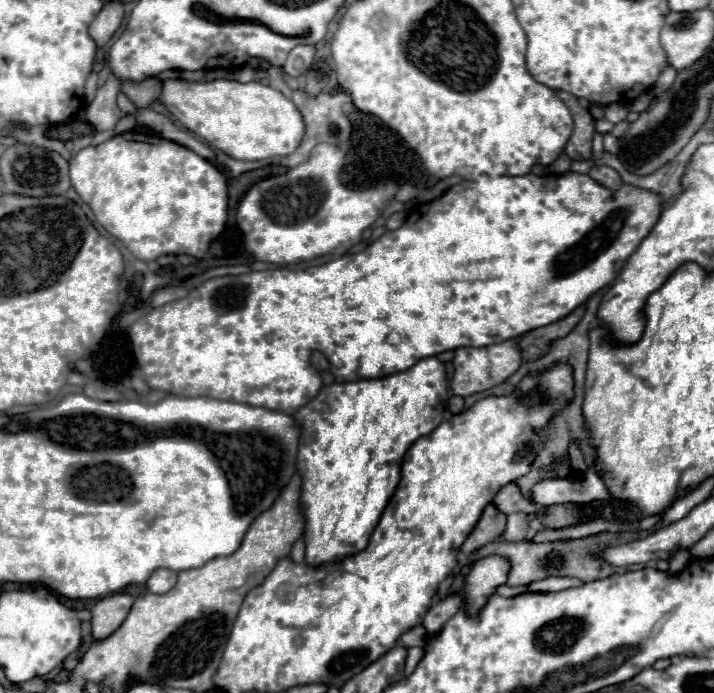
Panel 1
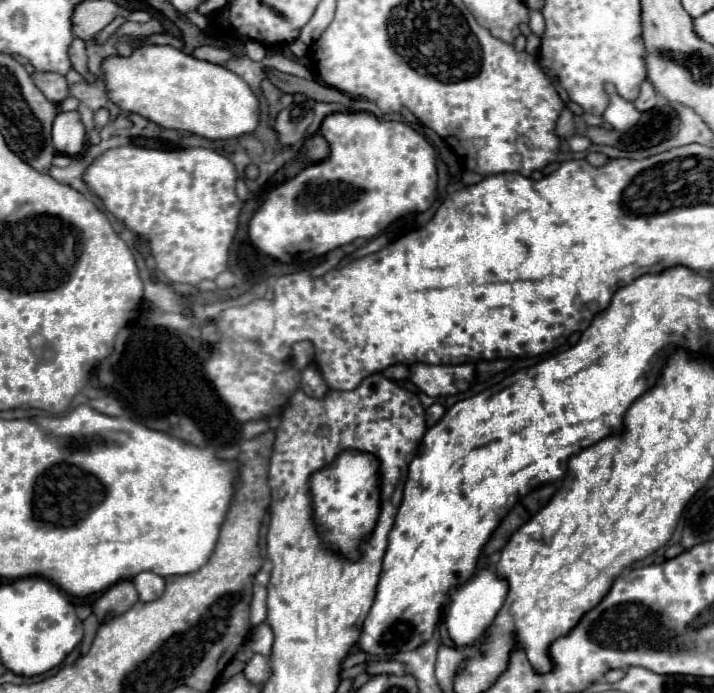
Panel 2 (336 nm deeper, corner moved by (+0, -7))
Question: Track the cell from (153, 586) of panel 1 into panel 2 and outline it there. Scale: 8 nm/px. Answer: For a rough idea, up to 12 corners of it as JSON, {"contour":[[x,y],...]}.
{"contour":[[150,573],[136,575],[140,601],[154,601],[166,587],[164,577]]}

